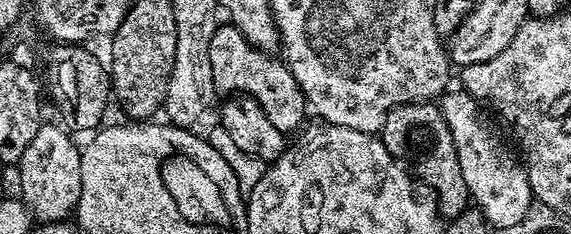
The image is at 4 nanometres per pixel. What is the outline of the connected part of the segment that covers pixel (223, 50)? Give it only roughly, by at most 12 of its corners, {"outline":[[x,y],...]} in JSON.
{"outline":[[232,23],[209,42],[220,93],[251,96],[291,134],[307,99],[286,63]]}

